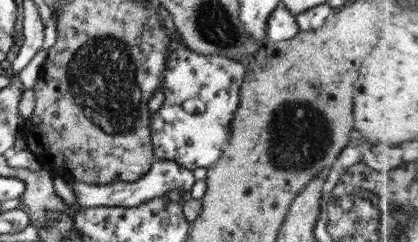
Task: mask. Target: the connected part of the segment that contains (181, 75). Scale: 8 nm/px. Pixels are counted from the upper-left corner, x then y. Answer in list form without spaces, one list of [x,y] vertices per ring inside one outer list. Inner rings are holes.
[[[179,35],[173,37],[168,51],[168,59],[165,60],[165,70],[162,74],[162,87],[164,100],[155,113],[149,114],[149,135],[152,144],[152,154],[156,160],[169,160],[189,171],[204,167],[207,169],[215,163],[221,154],[222,148],[229,138],[229,122],[233,118],[233,112],[239,105],[239,87],[246,67],[244,63],[220,57],[219,54],[200,55],[190,51],[180,41]],[[189,99],[197,99],[205,105],[203,111],[187,113],[183,110],[183,103]]]

